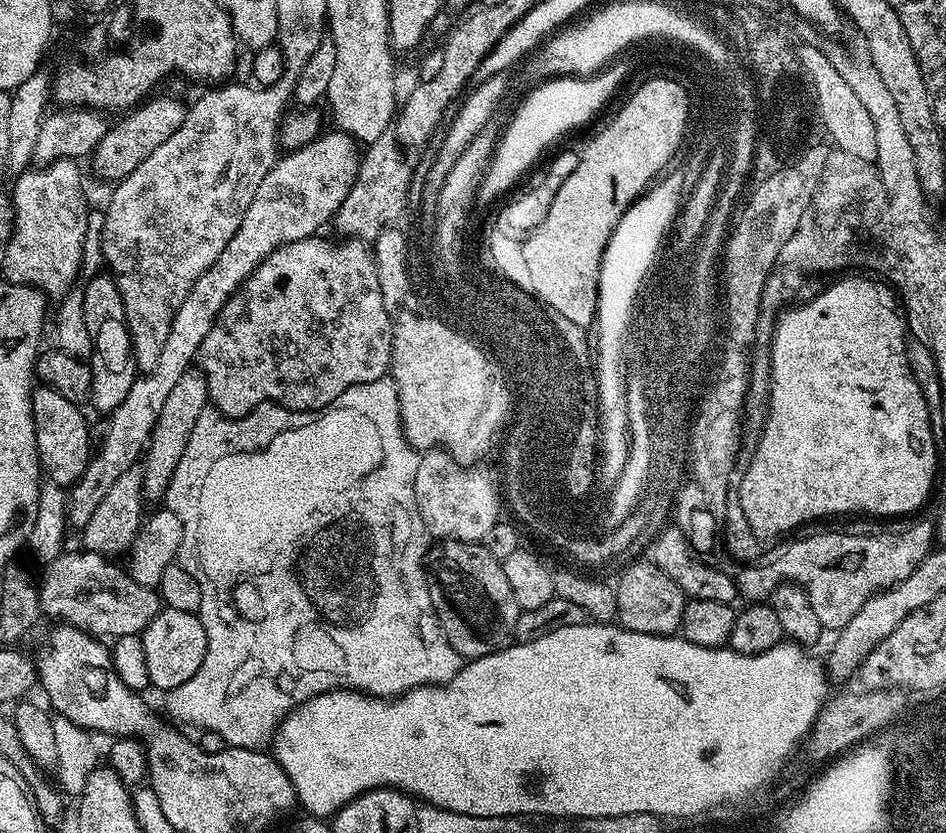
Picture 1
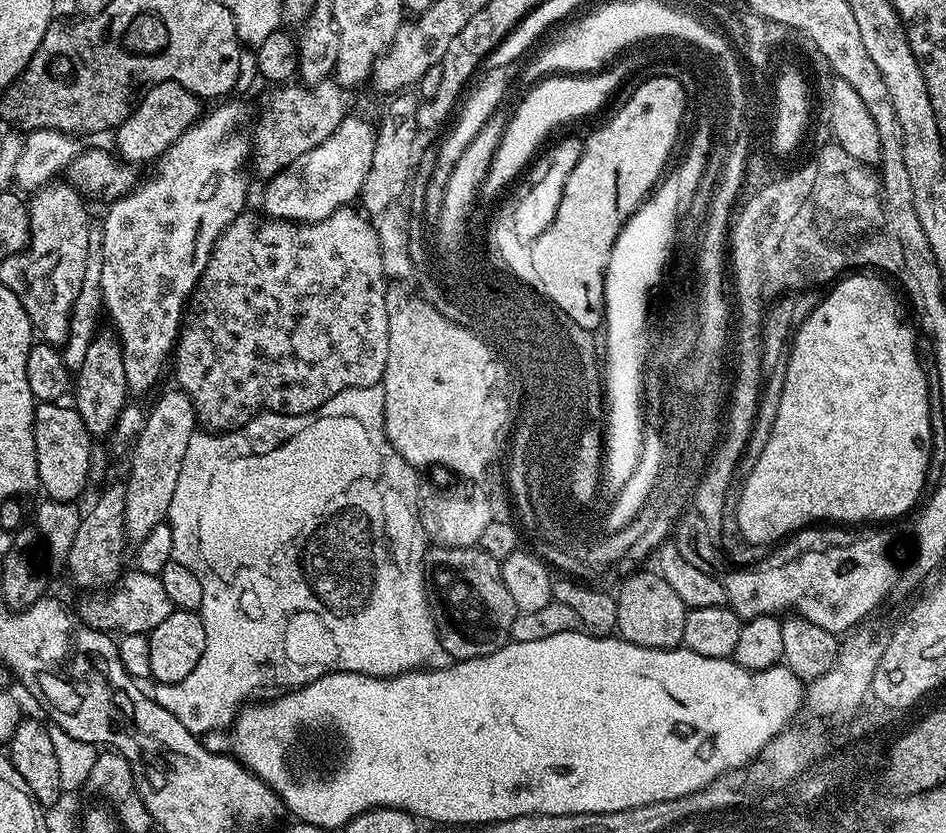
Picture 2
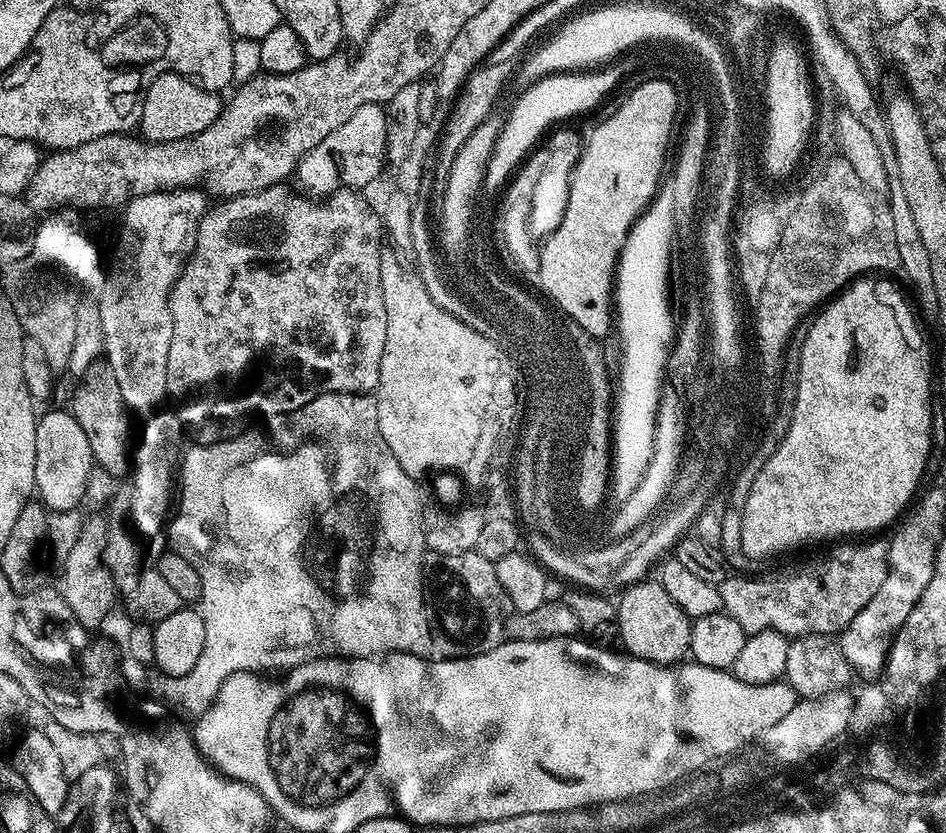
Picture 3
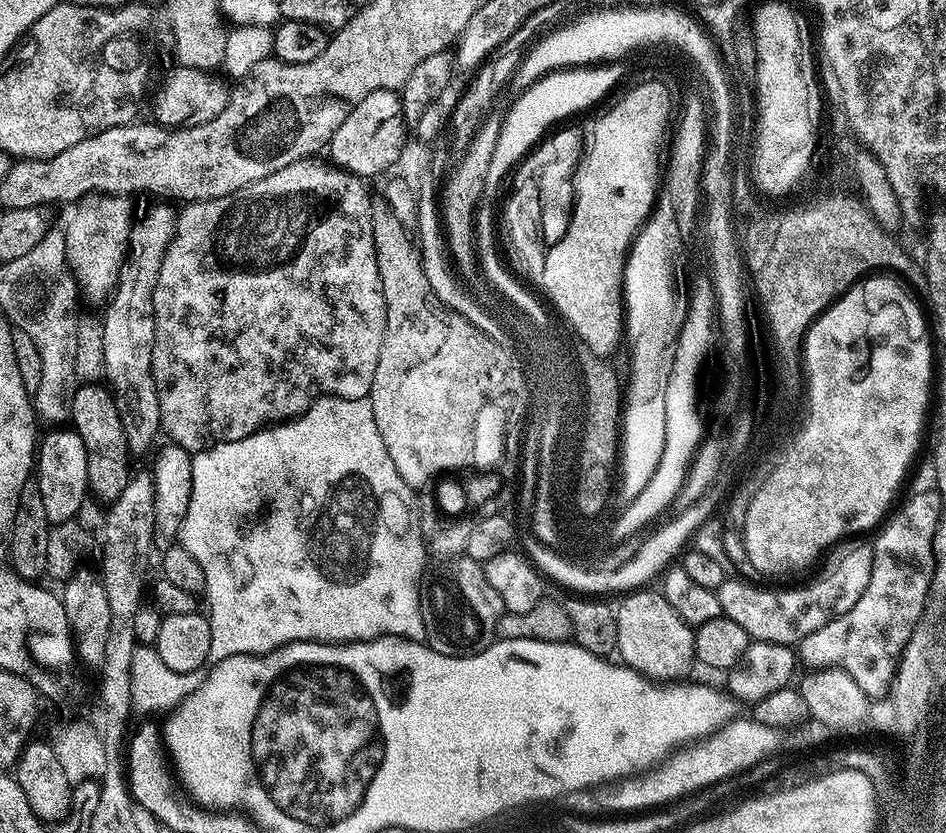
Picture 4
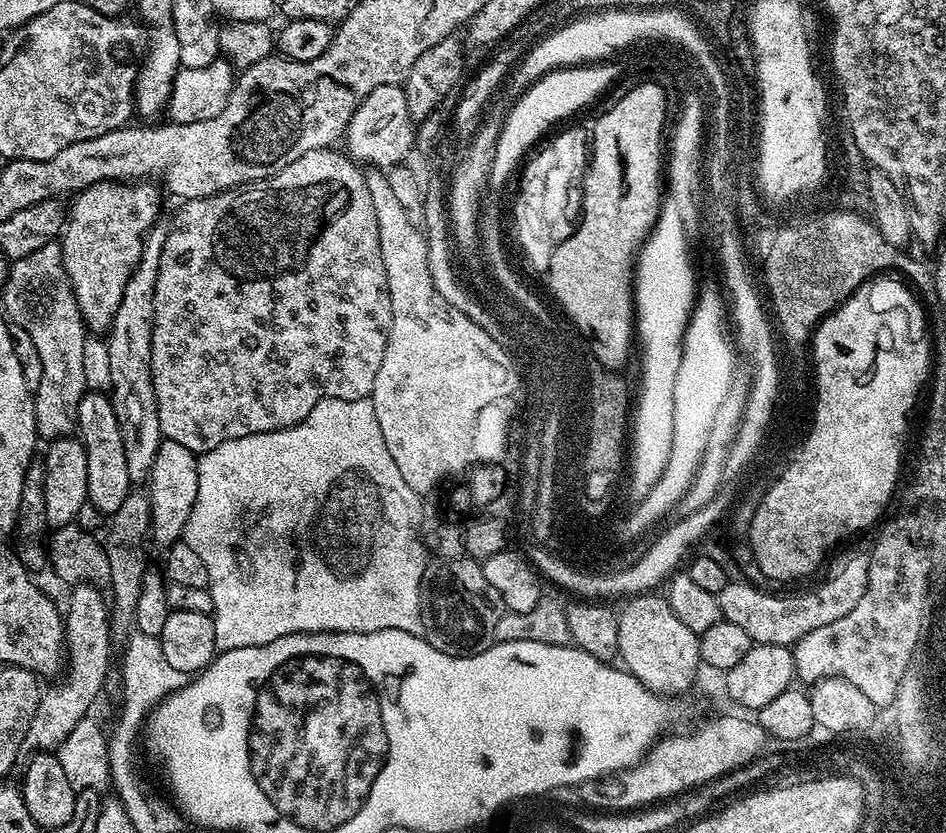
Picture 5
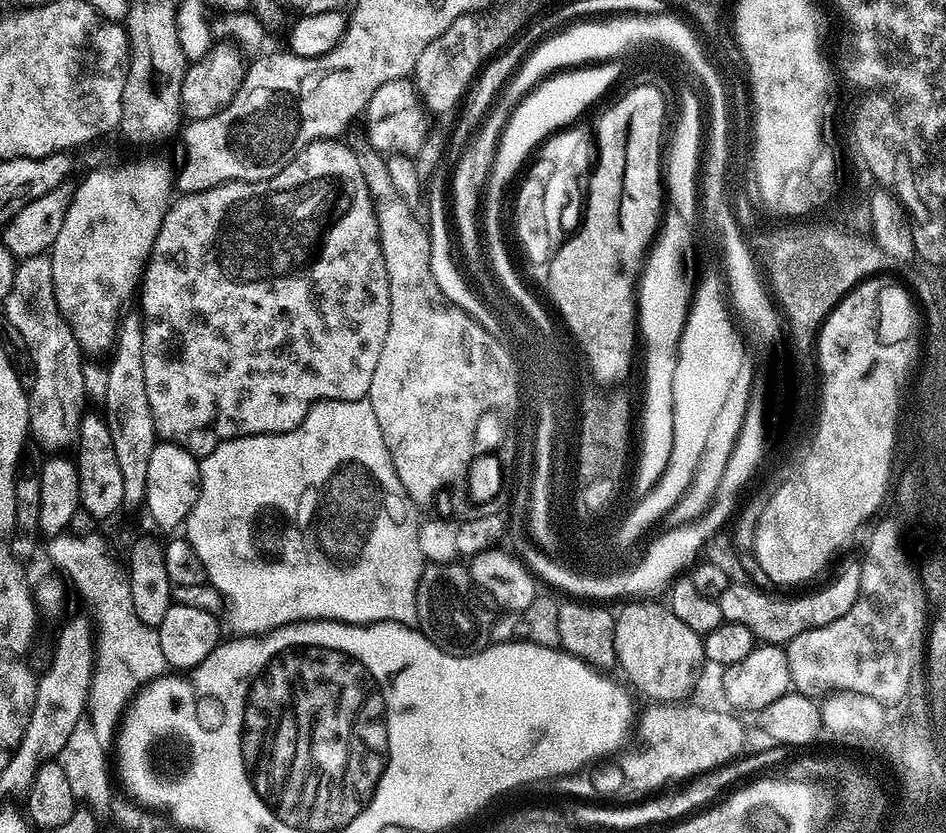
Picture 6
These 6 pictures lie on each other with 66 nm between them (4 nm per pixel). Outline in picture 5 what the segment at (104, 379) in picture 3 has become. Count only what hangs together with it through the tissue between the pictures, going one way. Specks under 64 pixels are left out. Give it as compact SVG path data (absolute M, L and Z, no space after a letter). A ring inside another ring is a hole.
M85 391L76 411L78 439L85 450L87 503L100 512L113 514L122 506L133 485L127 474L126 460L114 406L103 391Z

